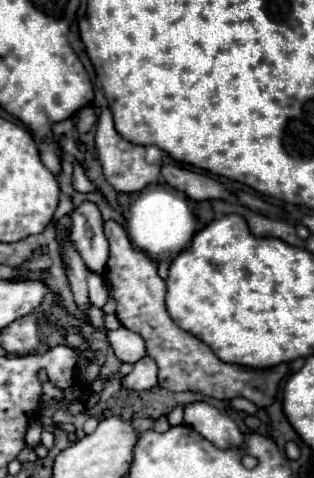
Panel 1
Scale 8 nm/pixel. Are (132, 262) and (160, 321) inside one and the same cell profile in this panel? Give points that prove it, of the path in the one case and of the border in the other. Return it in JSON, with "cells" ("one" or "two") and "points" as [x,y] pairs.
{"cells":"one","points":[[138,288],[160,316]]}

